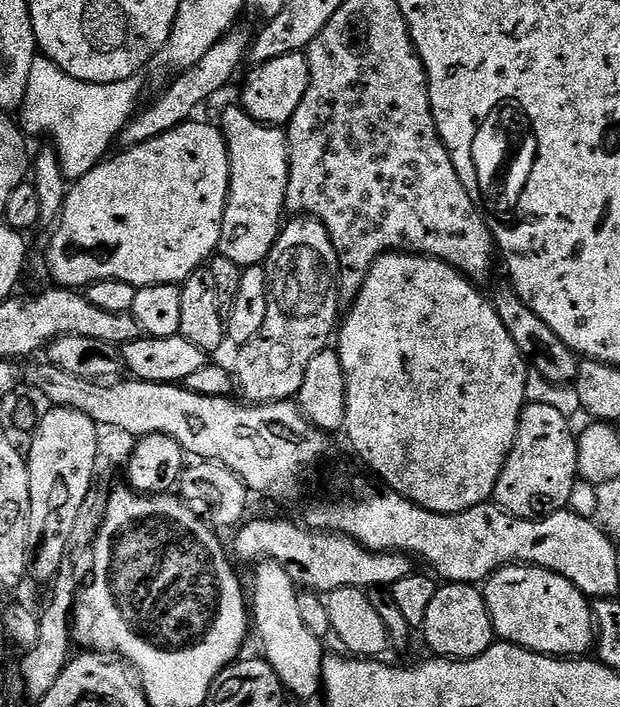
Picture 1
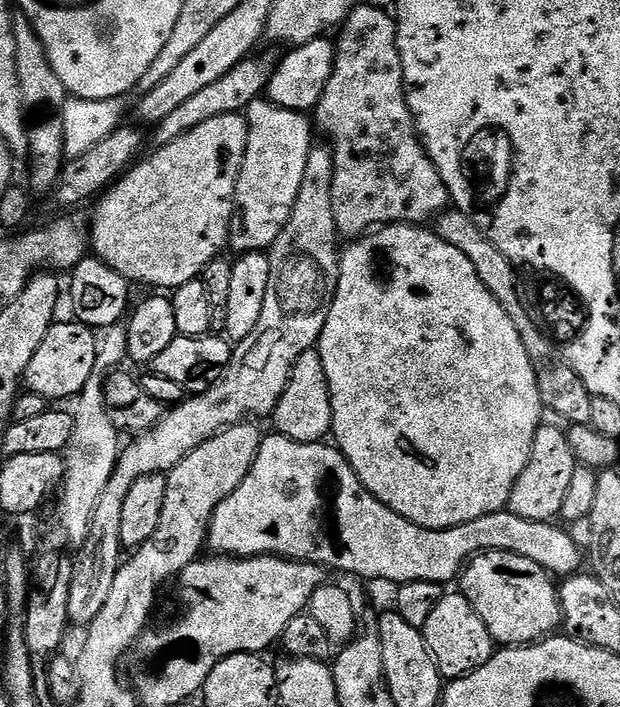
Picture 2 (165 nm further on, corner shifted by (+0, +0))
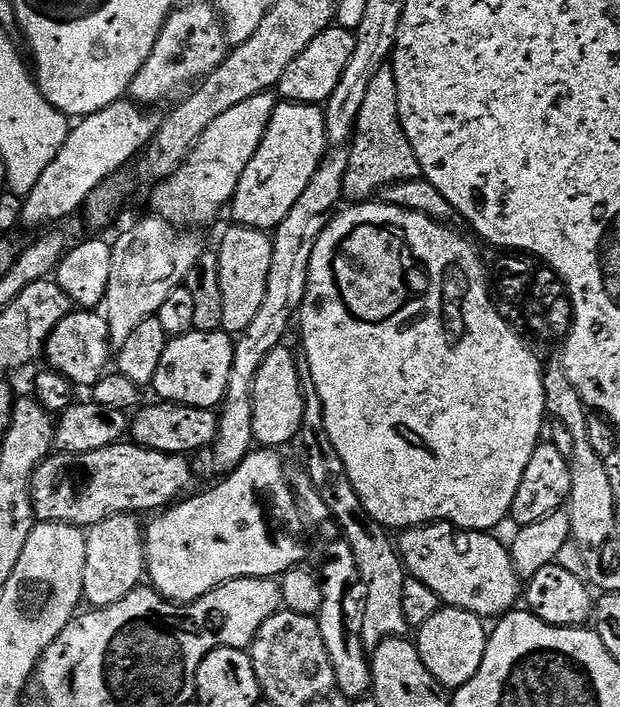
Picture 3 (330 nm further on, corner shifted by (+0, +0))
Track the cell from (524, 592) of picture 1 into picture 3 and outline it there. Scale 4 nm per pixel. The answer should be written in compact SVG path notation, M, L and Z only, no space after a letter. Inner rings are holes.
M441 522L439 524L425 524L419 528L409 528L407 530L401 531L398 536L398 551L400 553L400 559L404 561L404 567L406 569L407 575L411 579L422 582L426 586L430 586L430 590L434 590L434 594L438 594L441 605L450 608L461 608L467 612L474 613L475 616L481 618L499 618L515 609L517 607L516 599L521 599L522 596L522 581L520 575L516 572L515 566L512 565L512 553L500 540L495 540L495 535L489 534L487 532L469 532L467 528L455 528L453 524L447 522Z

